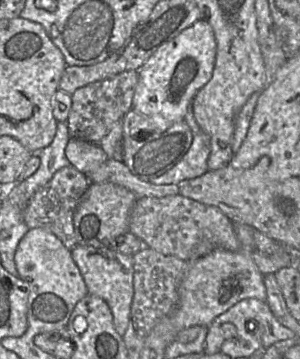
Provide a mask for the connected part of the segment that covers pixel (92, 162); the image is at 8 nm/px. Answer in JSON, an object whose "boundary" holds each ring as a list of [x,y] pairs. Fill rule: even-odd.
{"boundary":[[[71,138],[65,148],[65,155],[77,170],[84,174],[96,171],[110,157],[97,143]]]}

